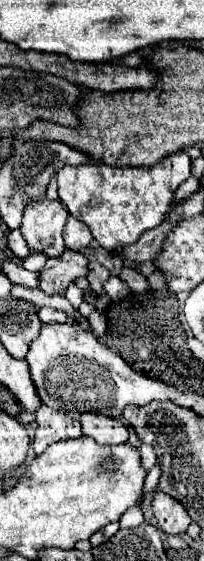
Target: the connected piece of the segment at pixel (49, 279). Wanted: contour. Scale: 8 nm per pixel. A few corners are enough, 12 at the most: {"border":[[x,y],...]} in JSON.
{"border":[[65,250],[39,272],[39,288],[61,294],[87,276],[87,258]]}

